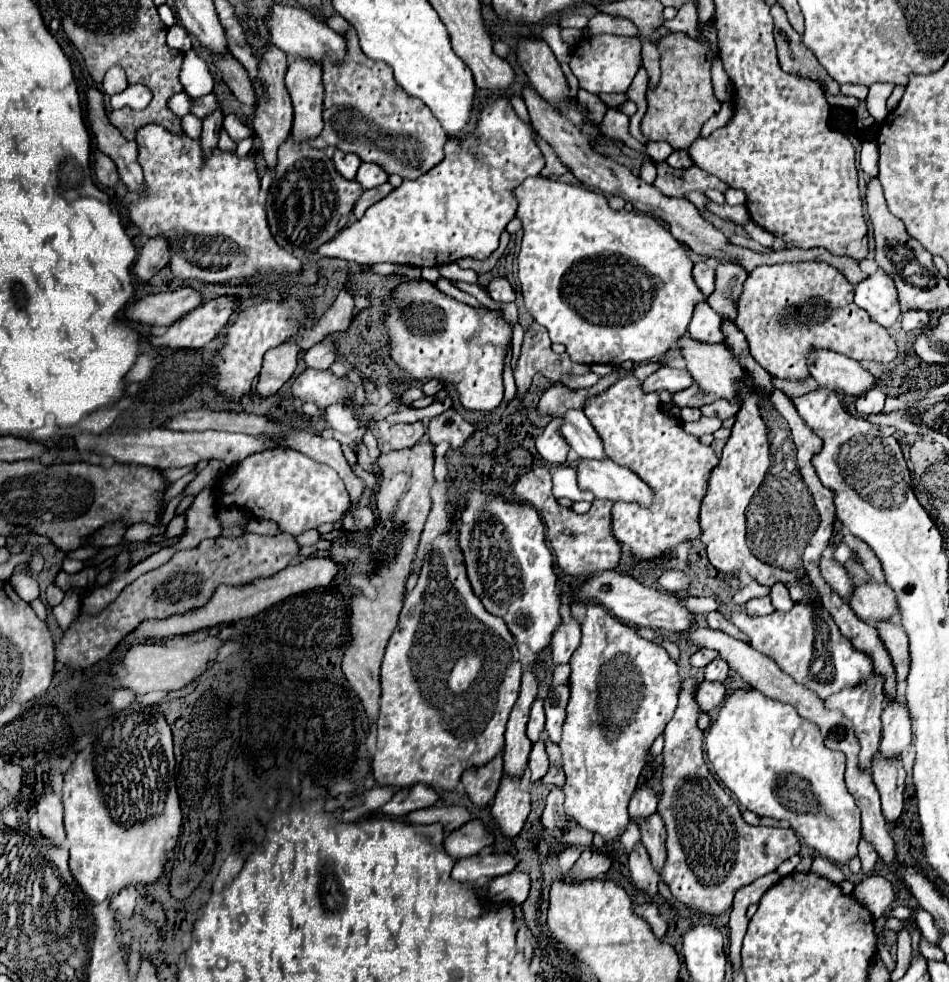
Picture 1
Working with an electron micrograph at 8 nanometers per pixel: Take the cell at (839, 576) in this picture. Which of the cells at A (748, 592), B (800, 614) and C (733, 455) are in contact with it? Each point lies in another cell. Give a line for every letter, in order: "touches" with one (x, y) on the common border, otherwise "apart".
A: apart
B: apart
C: touches (826, 581)

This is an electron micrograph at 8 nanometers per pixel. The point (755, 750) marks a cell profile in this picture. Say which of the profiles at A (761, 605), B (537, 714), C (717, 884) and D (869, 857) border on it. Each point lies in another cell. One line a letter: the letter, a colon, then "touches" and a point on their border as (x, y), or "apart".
A: apart
B: apart
C: touches (710, 766)
D: touches (857, 846)

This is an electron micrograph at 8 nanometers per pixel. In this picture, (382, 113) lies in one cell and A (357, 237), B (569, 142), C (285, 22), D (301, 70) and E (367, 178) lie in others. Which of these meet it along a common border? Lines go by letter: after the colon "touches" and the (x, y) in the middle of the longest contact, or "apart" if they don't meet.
A: touches (434, 165)
B: apart
C: touches (344, 53)
D: touches (322, 105)
E: touches (377, 164)

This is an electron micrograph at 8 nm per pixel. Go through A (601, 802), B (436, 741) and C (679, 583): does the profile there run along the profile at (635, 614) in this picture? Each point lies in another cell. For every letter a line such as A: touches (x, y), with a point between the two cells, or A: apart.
A: touches (611, 613)
B: apart
C: touches (670, 592)

